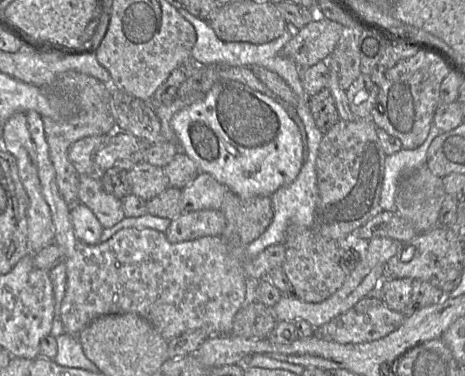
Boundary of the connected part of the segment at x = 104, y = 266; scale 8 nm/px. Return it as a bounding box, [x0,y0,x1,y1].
[25,111,246,341]

